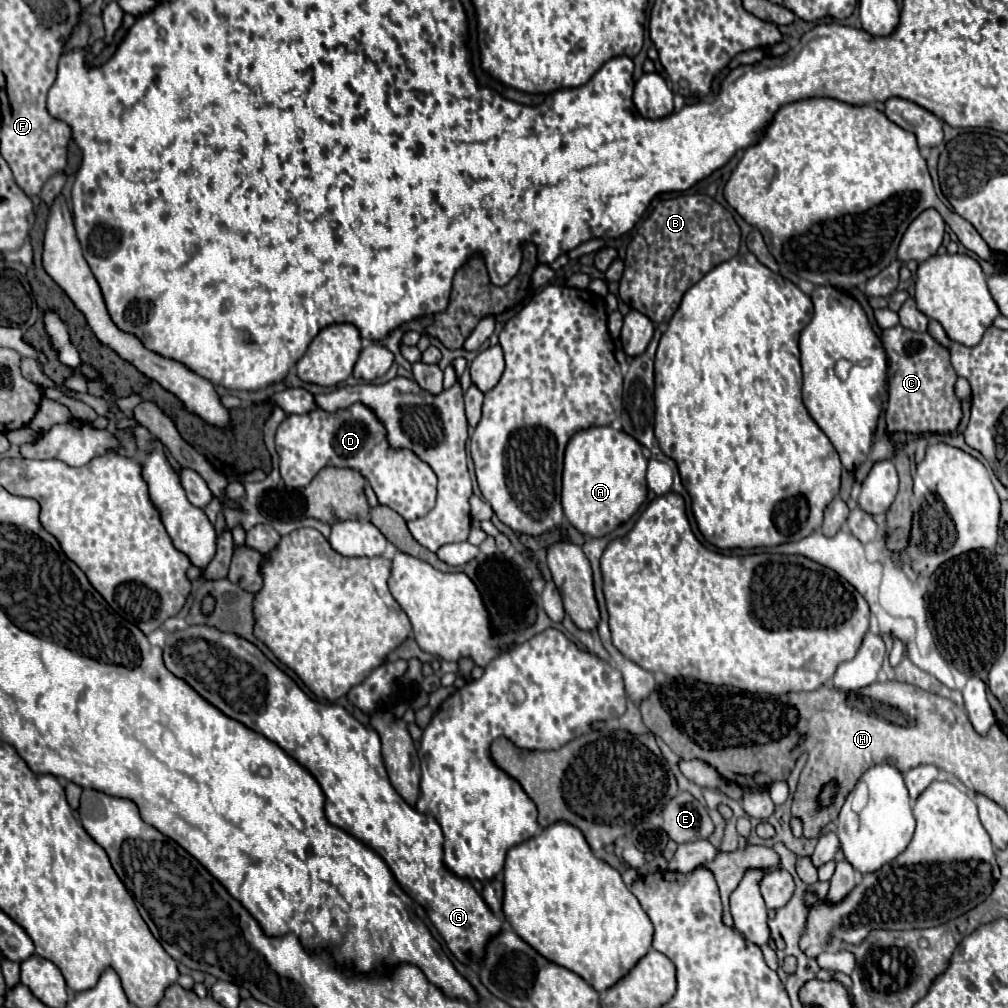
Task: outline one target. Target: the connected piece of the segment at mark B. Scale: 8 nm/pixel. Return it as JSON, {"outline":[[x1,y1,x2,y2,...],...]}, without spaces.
{"outline":[[682,194,662,200,640,224,628,244,620,298,648,316,654,324,668,324,678,310,684,292,714,266,734,258,740,250,740,228,734,216,704,194]]}

